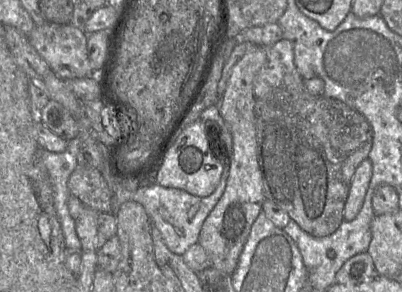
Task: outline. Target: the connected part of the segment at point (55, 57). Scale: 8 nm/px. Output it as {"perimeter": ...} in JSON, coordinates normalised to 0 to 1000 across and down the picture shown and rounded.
{"perimeter":[[[117,75],[67,120],[80,158],[154,271],[206,267],[231,253],[216,116],[177,82]]]}

